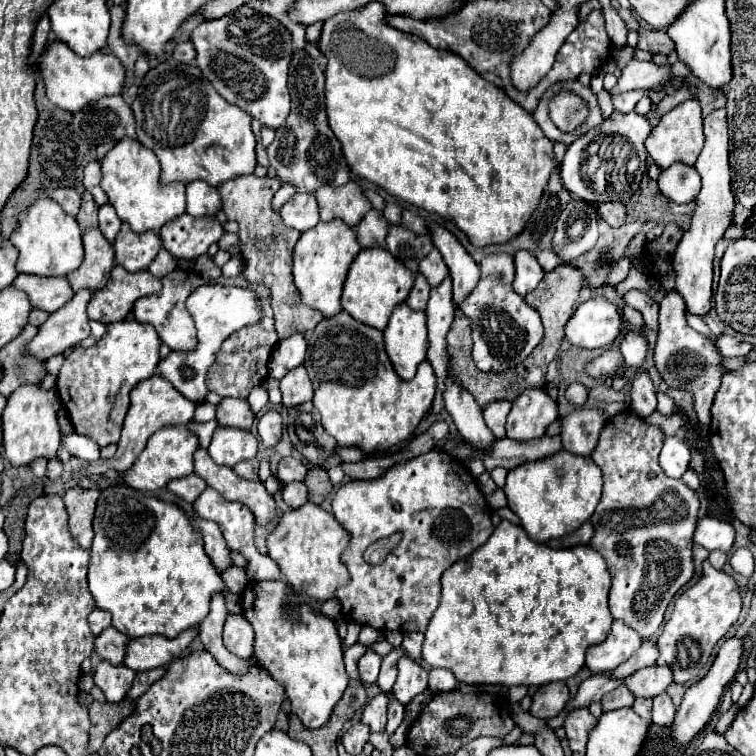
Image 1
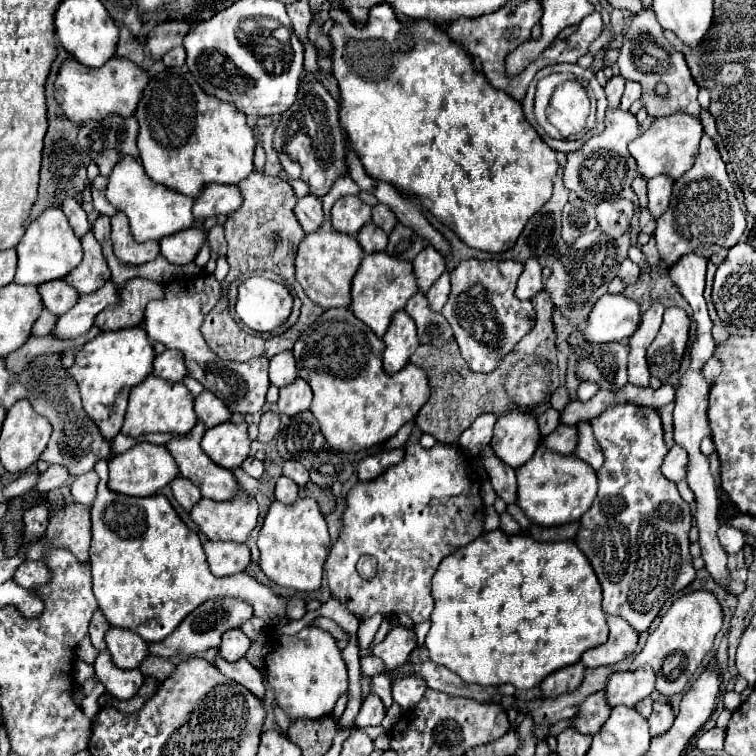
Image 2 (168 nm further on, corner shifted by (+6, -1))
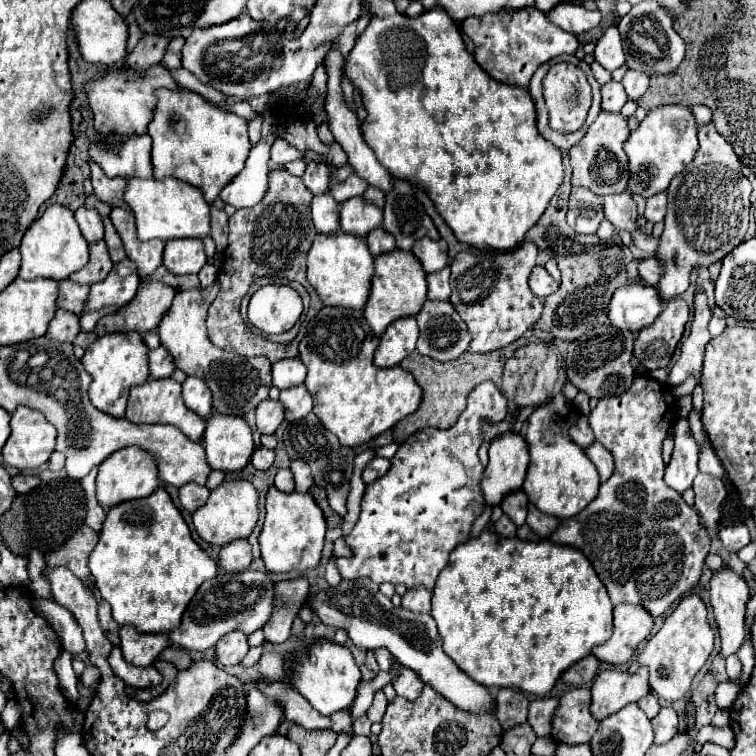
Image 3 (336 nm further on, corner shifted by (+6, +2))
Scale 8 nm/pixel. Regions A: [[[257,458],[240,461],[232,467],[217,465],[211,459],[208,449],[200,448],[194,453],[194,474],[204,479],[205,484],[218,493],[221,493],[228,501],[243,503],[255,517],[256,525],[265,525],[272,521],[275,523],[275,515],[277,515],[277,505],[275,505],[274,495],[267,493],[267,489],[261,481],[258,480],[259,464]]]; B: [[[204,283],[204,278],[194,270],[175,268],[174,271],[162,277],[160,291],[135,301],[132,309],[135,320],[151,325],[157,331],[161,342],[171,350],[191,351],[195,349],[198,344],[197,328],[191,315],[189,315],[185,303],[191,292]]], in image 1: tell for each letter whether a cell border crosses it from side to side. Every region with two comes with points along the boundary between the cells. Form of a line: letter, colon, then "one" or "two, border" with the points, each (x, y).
A: two, border (234, 468), (233, 470), (239, 476), (257, 480)
B: one

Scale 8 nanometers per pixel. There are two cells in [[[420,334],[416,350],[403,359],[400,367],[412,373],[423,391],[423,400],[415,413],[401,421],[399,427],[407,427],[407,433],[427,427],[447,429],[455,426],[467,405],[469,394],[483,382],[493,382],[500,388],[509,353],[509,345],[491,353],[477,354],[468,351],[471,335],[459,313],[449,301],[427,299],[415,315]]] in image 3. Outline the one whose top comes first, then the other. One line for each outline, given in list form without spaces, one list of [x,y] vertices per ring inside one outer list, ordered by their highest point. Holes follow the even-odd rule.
[[[427,299],[415,315],[420,334],[416,351],[436,361],[449,362],[468,350],[471,335],[449,301]]]
[[[509,345],[498,351],[485,354],[471,353],[467,350],[461,356],[449,362],[436,361],[431,357],[422,355],[419,351],[412,351],[408,357],[403,359],[400,367],[406,369],[415,377],[416,383],[420,385],[423,391],[423,400],[419,409],[403,419],[399,427],[407,427],[407,433],[411,433],[411,431],[416,432],[415,429],[427,427],[447,429],[455,426],[466,408],[469,394],[478,385],[483,382],[493,382],[495,386],[500,388],[503,382],[504,365],[506,365],[507,359],[512,356],[513,353],[509,353]]]

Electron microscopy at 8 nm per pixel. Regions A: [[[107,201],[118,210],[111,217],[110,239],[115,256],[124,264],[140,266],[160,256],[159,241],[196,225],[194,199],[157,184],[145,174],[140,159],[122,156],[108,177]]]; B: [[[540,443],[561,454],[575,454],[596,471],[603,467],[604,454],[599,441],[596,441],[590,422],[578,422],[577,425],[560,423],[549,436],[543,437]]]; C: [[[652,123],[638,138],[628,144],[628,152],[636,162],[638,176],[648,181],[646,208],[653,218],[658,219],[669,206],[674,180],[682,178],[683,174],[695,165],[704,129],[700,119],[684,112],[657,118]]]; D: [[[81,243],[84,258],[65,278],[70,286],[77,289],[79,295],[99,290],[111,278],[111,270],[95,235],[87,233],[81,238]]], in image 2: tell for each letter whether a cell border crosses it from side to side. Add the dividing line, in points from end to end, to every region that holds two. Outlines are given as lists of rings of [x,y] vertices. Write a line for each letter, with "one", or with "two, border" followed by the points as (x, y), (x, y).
A: two, border (118, 211), (121, 211), (126, 216), (130, 233), (137, 241), (158, 241)
B: two, border (577, 425), (578, 435), (577, 443), (573, 450), (574, 453)
C: two, border (647, 180), (654, 175), (663, 174), (673, 181)
D: one

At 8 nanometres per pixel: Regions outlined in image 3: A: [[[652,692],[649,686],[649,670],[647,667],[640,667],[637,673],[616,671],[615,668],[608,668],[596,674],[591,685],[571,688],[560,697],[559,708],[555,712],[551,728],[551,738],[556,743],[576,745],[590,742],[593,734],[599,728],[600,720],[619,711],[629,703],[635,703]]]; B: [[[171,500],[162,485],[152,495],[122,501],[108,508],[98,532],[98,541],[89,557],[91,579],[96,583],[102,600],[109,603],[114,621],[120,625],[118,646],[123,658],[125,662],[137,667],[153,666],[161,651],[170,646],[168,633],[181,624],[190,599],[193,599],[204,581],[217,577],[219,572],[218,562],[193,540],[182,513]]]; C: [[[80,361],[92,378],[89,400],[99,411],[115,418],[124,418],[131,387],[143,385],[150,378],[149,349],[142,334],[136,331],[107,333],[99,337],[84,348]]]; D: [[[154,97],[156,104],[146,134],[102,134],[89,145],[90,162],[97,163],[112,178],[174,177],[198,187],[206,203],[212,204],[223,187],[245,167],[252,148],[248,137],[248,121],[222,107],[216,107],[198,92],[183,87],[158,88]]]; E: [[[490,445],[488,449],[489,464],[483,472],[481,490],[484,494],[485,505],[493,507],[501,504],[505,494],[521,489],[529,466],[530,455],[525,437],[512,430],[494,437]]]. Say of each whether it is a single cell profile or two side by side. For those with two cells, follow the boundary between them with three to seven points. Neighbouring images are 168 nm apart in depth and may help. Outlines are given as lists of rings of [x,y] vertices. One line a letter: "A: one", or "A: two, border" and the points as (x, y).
A: two, border (589, 685), (591, 696), (590, 712), (600, 719)
B: two, border (120, 626), (131, 624), (143, 633), (167, 634)
C: one
D: two, border (146, 134), (151, 139), (150, 163), (153, 177)
E: one

